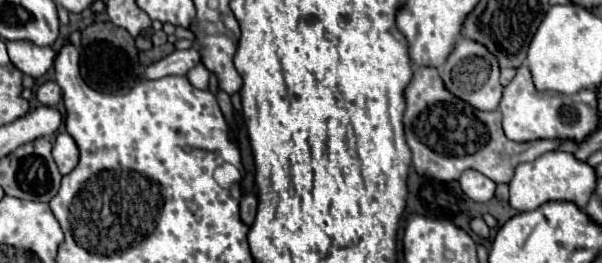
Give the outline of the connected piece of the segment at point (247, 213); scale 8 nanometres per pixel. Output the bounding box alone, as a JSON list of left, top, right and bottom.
[240,194,258,226]

